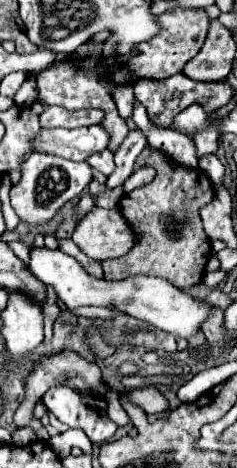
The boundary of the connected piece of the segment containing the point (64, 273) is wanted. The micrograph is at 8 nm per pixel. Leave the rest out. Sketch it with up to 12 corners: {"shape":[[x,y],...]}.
{"shape":[[30,245],[30,271],[70,309],[114,305],[194,337],[216,305],[160,277],[90,277],[60,249]]}

